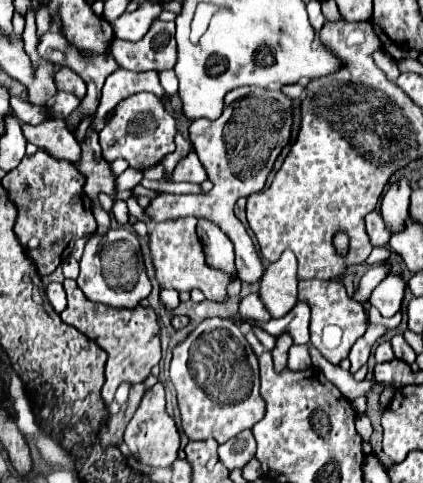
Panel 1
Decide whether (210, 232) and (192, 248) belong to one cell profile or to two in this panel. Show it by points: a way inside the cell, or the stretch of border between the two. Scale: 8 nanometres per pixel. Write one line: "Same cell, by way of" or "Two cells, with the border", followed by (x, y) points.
Two cells, with the border (198, 219), (197, 232), (201, 242), (204, 244), (208, 263), (212, 267), (224, 269), (224, 271), (228, 271), (228, 273), (232, 273), (235, 276)

